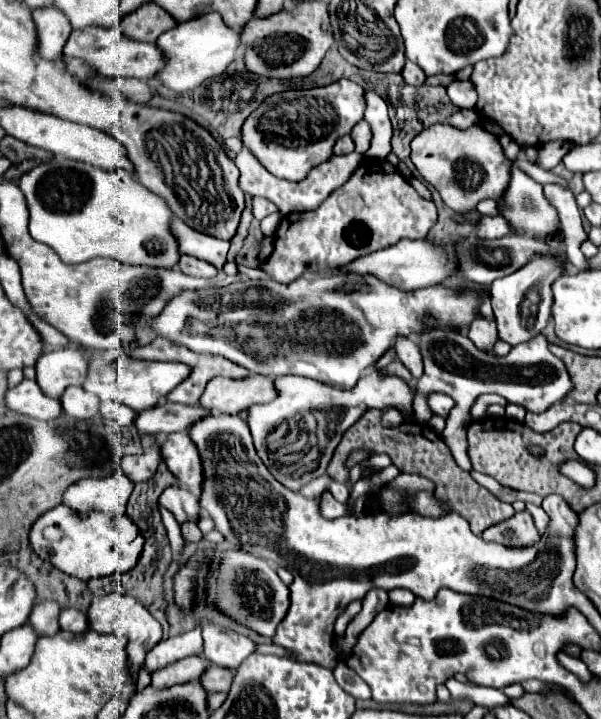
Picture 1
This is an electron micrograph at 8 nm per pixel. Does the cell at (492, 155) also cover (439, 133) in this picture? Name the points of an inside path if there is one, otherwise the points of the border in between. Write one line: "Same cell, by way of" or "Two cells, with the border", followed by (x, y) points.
Same cell, by way of (466, 140)

